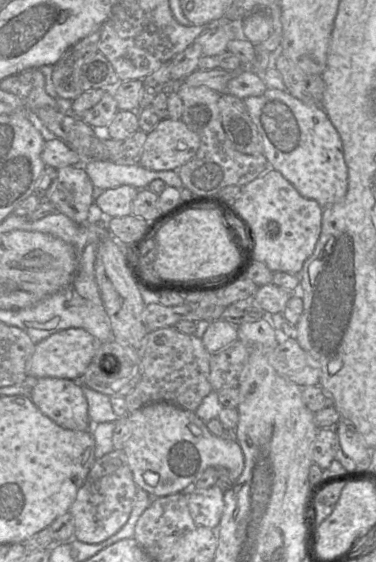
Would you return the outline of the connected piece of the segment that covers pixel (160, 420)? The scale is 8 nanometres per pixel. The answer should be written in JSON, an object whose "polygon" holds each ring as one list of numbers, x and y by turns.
{"polygon":[[169,402,149,403,127,414,128,434,123,452,127,457,133,480,137,487,146,491,153,498,188,491,203,472,209,467,224,467,236,481,244,470,244,455,238,441,227,441,213,435,194,412,185,410]]}

